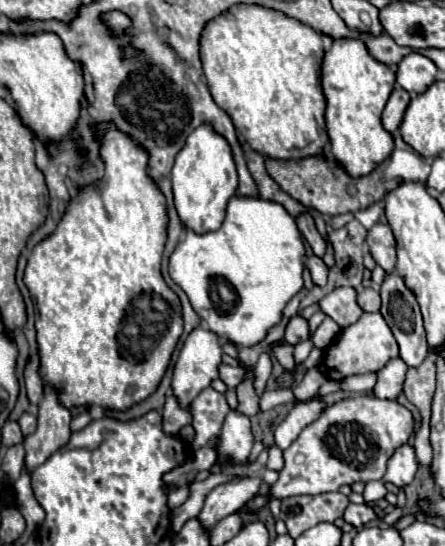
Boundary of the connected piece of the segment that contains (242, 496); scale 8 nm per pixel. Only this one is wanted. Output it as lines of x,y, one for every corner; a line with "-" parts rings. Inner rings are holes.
239,477
235,481
217,485
205,499
205,507
197,515
203,529
213,529
217,521
223,517
235,513
239,507
243,507
255,493
259,491
261,481
257,477

